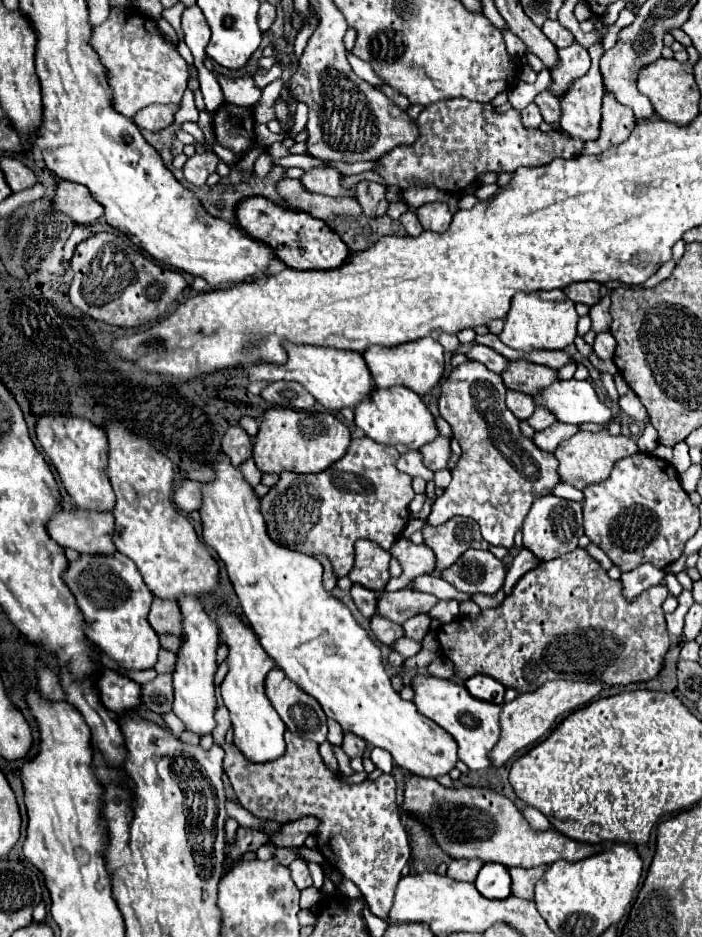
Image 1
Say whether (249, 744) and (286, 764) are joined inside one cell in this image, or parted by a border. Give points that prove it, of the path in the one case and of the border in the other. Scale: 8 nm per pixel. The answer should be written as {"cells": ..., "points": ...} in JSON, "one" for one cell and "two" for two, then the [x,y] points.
{"cells":"two","points":[[234,744],[247,759],[255,763],[274,761],[285,753],[286,743],[284,734],[286,730]]}

